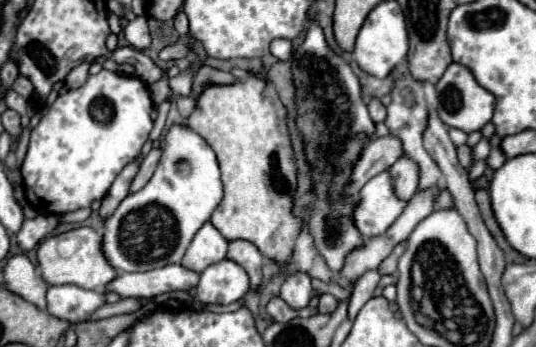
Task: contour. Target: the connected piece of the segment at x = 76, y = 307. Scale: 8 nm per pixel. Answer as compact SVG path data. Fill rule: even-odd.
M55 285L47 289L47 313L69 323L83 323L95 309L105 305L105 297L77 285Z

